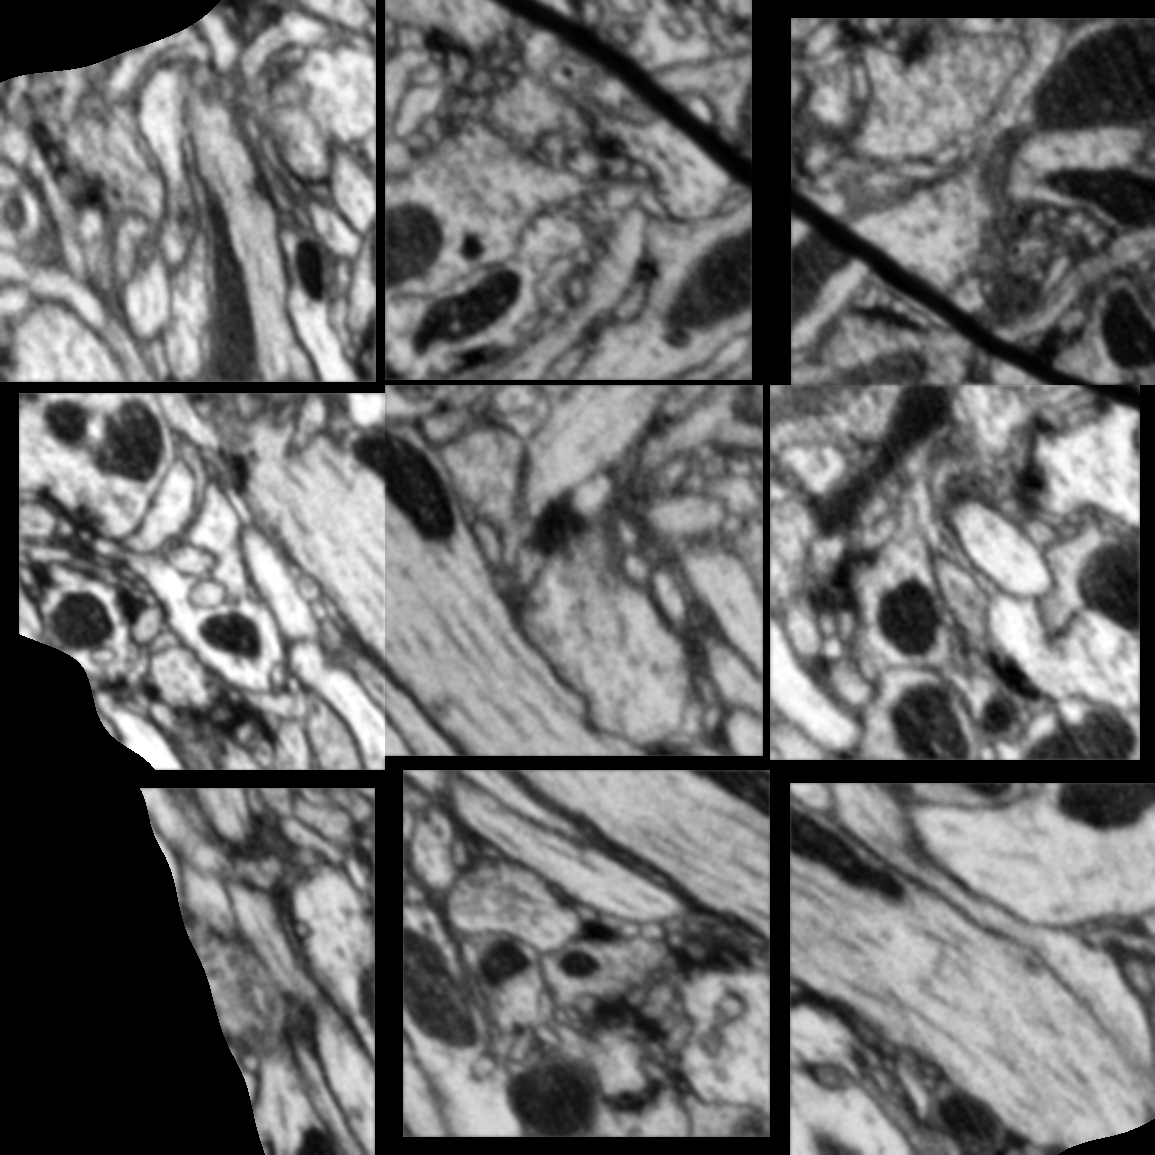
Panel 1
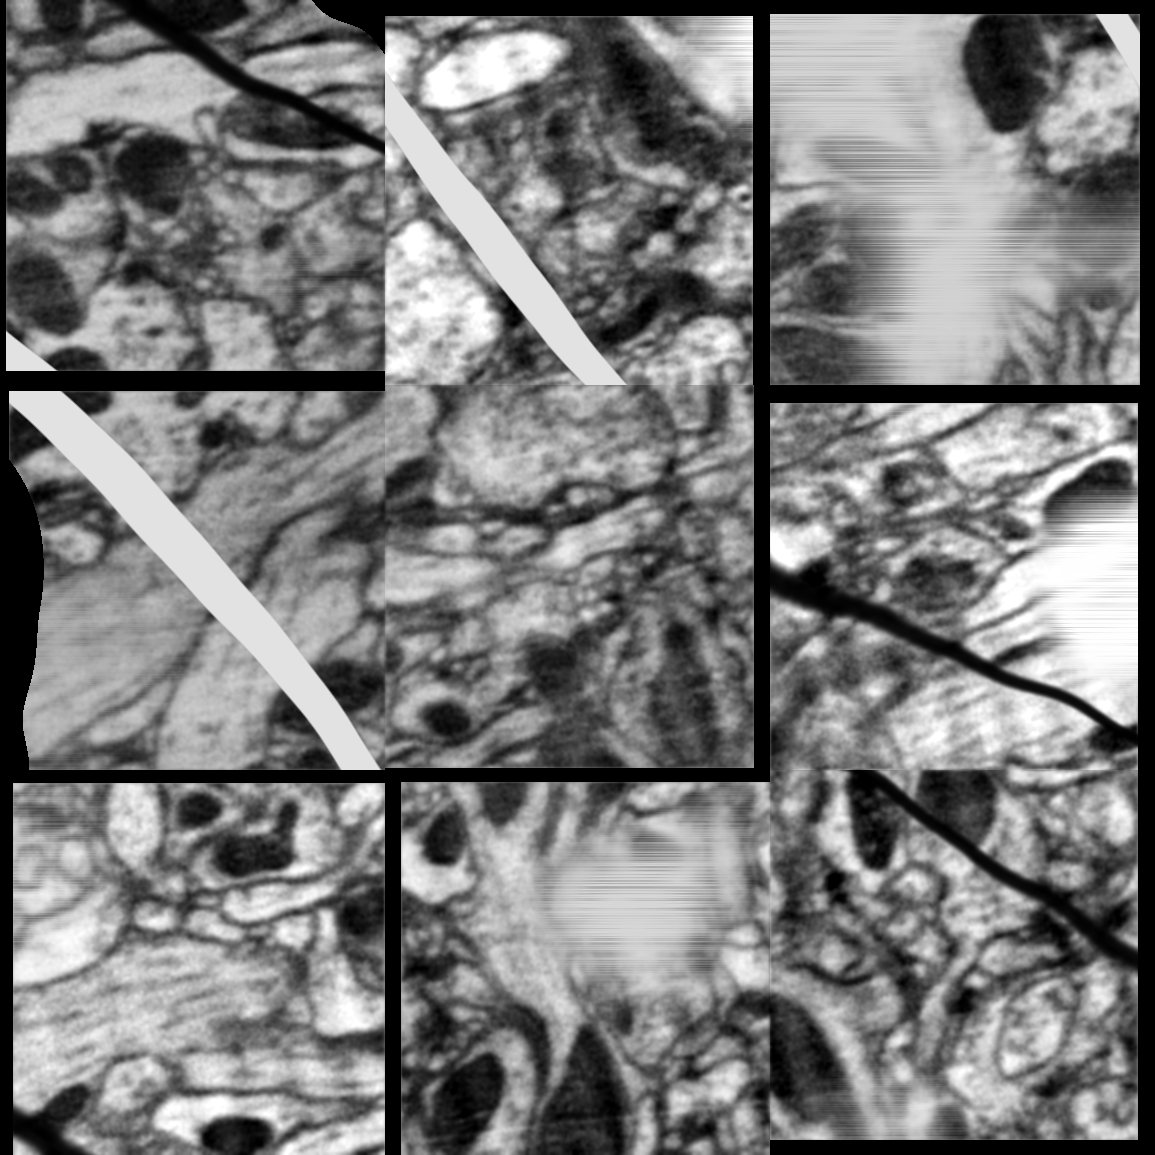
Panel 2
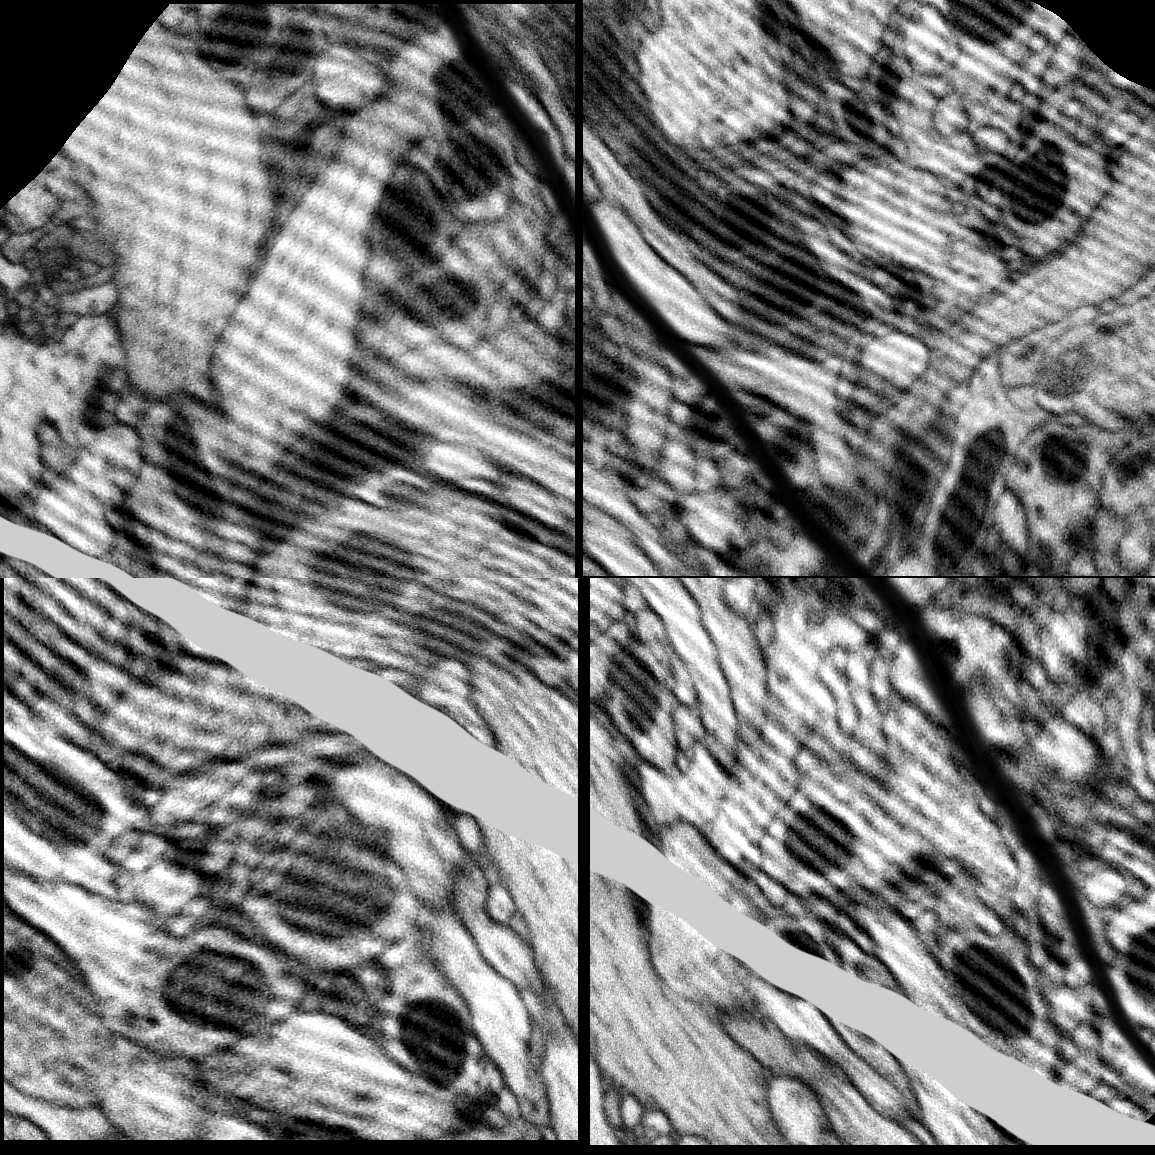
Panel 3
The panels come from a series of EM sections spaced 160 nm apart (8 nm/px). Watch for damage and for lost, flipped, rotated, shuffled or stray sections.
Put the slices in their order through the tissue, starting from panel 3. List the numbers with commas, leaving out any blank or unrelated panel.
3, 2, 1

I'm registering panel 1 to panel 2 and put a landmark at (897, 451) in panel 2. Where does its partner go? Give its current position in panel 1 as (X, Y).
(225, 836)

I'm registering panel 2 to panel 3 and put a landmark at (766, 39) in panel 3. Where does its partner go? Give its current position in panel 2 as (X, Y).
(449, 377)

